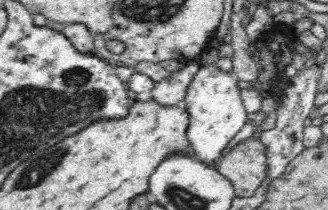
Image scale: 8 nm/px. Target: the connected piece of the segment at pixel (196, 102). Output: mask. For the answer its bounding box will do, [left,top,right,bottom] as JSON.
[184,63,248,165]

